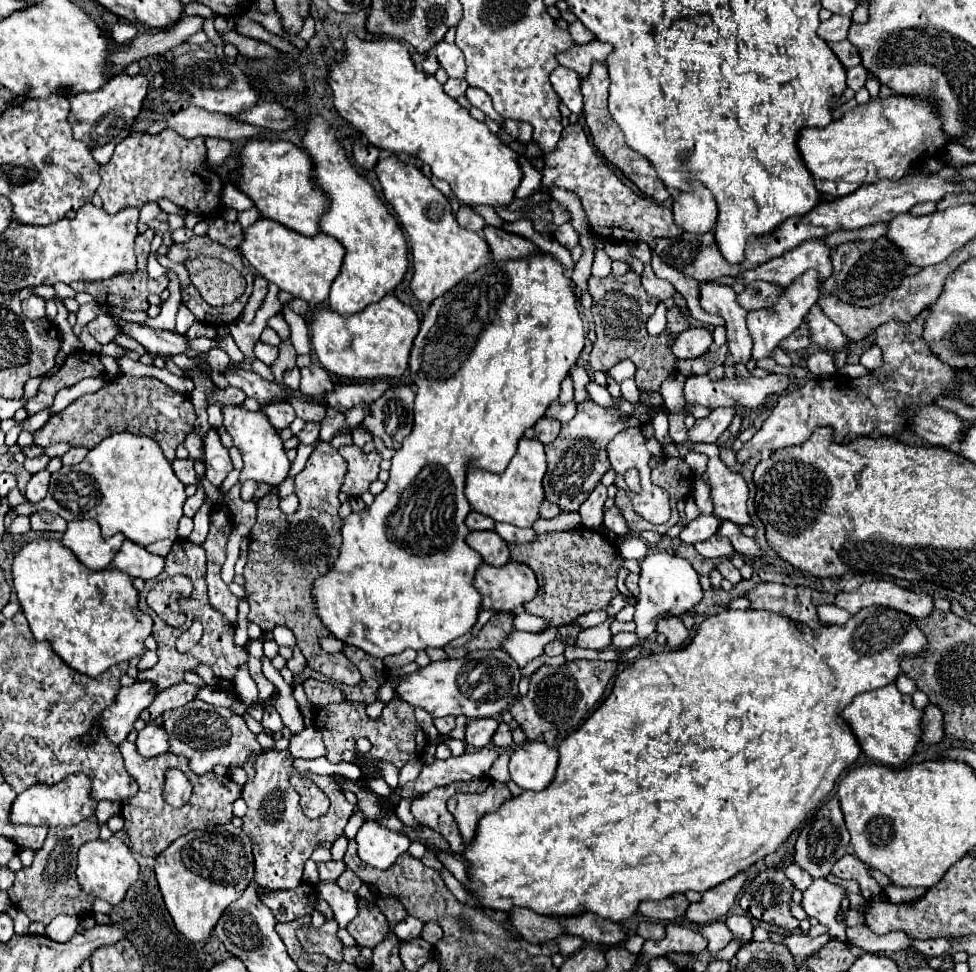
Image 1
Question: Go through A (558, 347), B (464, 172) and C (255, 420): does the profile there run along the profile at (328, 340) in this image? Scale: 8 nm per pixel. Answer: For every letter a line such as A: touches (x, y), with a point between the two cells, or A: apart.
A: touches (412, 344)
B: apart
C: apart

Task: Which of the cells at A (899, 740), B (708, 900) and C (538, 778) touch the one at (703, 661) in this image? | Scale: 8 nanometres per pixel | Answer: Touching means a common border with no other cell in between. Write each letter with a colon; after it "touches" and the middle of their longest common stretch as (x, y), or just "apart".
A: touches (849, 703)
B: touches (724, 880)
C: touches (552, 778)

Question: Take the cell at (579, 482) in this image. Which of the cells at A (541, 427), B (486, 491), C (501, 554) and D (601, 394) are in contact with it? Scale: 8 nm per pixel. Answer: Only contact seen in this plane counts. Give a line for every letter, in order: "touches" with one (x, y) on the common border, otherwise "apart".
A: touches (555, 437)
B: touches (545, 473)
C: apart
D: touches (602, 404)

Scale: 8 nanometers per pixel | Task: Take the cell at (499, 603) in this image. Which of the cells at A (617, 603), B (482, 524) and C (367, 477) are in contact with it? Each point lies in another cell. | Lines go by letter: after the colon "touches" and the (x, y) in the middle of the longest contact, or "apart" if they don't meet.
A: apart
B: apart
C: apart

